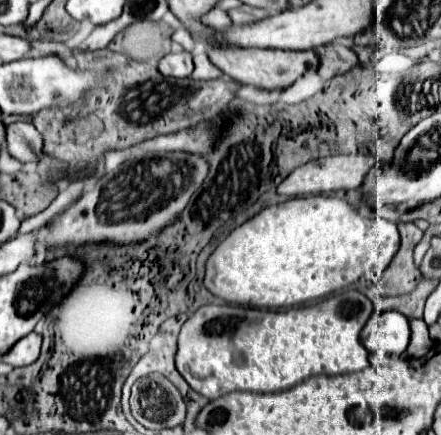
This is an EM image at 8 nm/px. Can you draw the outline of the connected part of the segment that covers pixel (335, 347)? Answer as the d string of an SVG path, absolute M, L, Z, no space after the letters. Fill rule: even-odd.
M355 289L335 293L309 307L293 307L287 311L257 311L233 305L203 305L183 323L177 335L175 363L191 389L207 399L215 399L231 391L285 391L311 375L341 375L365 369L369 365L369 353L359 341L359 331L363 329L371 313L373 303Z

